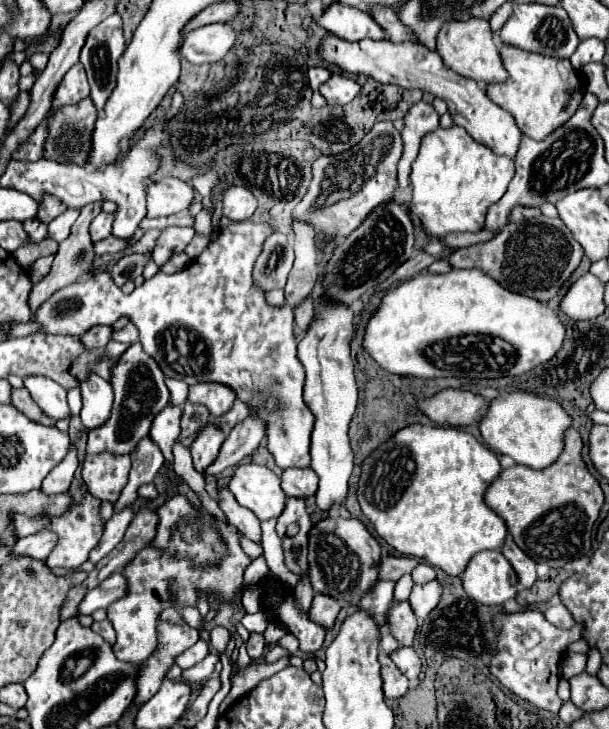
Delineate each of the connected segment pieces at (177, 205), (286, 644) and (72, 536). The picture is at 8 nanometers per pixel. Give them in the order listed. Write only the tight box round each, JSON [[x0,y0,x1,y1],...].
[[146,178,194,218],[277,633,306,658],[46,492,104,570]]

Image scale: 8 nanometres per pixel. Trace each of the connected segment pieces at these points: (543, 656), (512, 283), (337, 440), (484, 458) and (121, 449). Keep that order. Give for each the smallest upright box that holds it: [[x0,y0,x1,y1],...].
[[490,612,584,712],[450,216,582,302],[298,286,358,512],[358,424,508,576],[86,342,170,456]]

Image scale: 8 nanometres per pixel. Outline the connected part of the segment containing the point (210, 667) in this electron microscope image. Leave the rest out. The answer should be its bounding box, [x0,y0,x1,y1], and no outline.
[184,652,220,682]

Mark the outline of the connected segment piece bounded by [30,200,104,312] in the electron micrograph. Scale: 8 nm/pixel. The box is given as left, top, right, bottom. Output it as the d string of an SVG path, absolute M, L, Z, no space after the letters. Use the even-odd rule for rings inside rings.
M98 200L98 202L94 202L94 204L86 204L86 206L80 210L80 216L78 216L78 220L76 220L74 226L72 226L72 234L60 244L58 254L56 254L56 258L54 258L54 264L52 264L50 272L48 272L38 284L34 284L34 288L32 288L32 292L30 292L30 308L32 308L32 312L36 312L38 304L42 304L42 300L46 300L48 296L52 296L52 294L56 292L56 288L64 288L66 284L76 282L78 278L82 278L82 276L88 272L88 268L90 268L90 264L92 264L92 260L94 260L94 248L92 248L90 236L88 236L88 226L90 226L90 222L102 212L102 204L104 204L104 200Z

